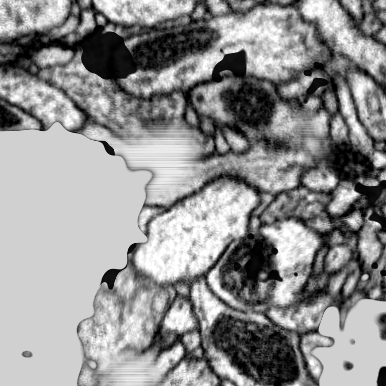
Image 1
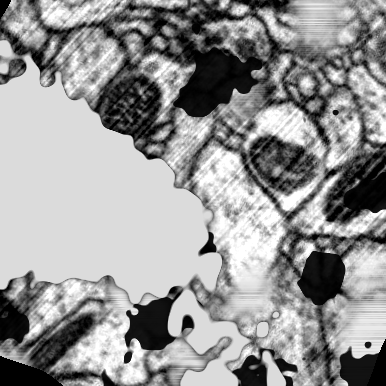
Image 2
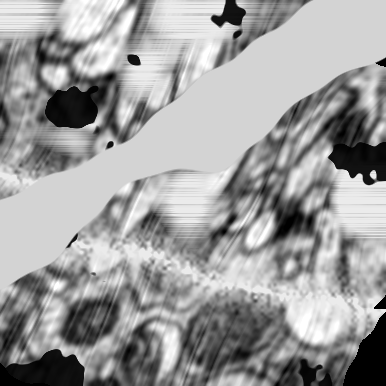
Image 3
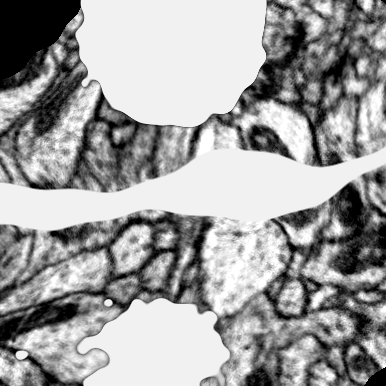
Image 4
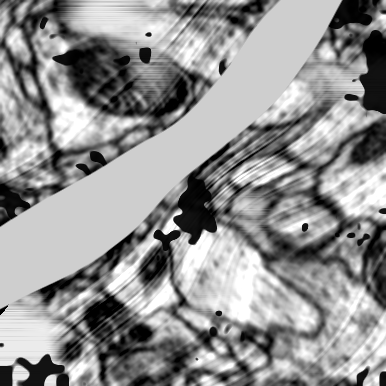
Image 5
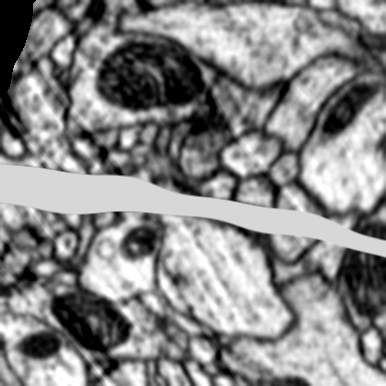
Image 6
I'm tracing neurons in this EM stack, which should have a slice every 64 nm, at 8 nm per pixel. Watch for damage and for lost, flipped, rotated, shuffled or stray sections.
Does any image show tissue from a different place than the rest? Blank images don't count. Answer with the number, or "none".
3

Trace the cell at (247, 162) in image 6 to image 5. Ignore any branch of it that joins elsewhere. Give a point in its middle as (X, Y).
(258, 172)

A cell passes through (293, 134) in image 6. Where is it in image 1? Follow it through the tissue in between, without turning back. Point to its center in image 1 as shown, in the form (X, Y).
(47, 103)

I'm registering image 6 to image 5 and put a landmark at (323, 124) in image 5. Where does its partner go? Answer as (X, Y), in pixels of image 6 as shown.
(309, 80)

